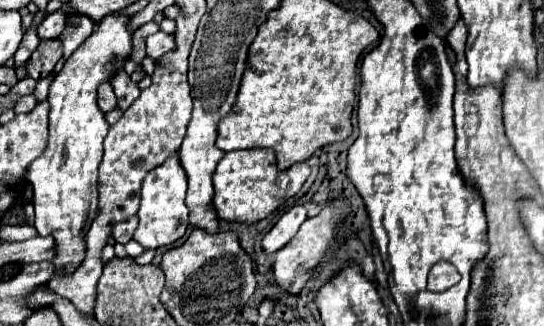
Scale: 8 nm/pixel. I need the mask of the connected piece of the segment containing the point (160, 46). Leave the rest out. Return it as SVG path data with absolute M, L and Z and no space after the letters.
M162 29L146 39L146 53L148 53L148 57L152 57L154 61L158 61L164 53L168 53L168 51L172 51L172 49L176 49L174 35L164 33Z

